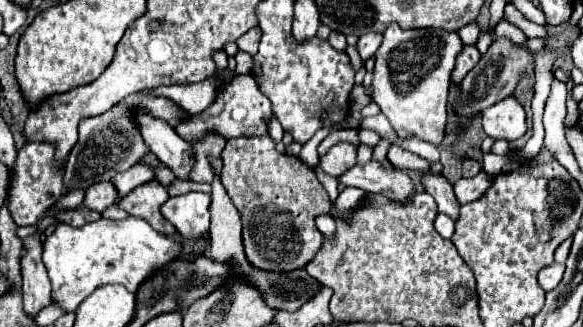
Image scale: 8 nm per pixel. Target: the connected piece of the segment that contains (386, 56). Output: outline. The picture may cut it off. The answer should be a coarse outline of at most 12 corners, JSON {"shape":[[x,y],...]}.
{"shape":[[429,27],[383,31],[373,101],[393,129],[443,145],[463,43]]}

